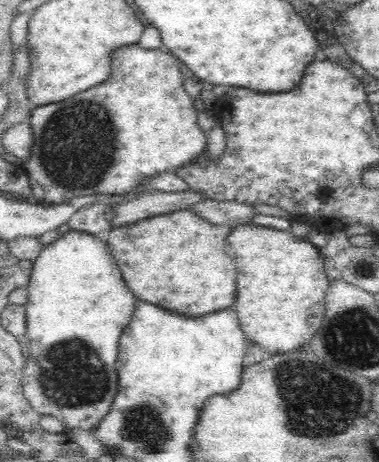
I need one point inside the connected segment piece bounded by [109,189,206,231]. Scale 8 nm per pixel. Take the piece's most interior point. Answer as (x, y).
(152, 203)

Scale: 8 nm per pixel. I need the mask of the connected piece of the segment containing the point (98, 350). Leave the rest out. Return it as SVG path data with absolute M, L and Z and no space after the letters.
M72 230L50 245L43 247L34 262L25 302L29 346L23 368L23 395L40 415L60 421L61 434L76 430L93 432L110 412L118 392L119 376L116 362L119 341L136 310L137 298L128 290L121 271L116 267L110 248L103 236L94 237Z

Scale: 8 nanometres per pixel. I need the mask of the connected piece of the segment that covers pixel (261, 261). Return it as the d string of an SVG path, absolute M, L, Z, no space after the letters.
M252 222L242 223L237 225L232 230L226 231L227 242L226 250L228 255L230 255L237 269L237 289L236 292L236 308L234 311L237 313L237 317L240 321L240 328L243 330L243 334L249 344L258 347L258 351L264 355L288 355L292 352L297 352L304 346L308 344L310 340L316 335L316 331L322 326L323 318L325 315L325 296L328 290L328 286L331 284L331 280L327 277L325 260L323 255L321 255L321 250L319 249L320 241L310 243L301 238L298 238L296 235L290 231L284 230L274 230L272 228L266 228L254 224Z

